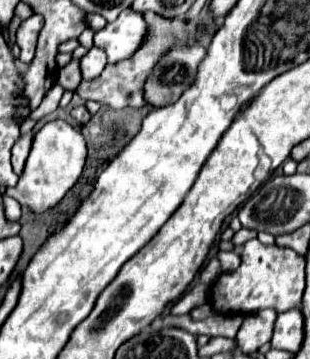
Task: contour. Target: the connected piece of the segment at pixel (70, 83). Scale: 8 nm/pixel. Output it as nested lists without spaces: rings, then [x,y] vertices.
[[[71,60],[65,68],[59,70],[57,74],[57,84],[61,84],[65,90],[75,90],[81,82],[81,68],[79,60]]]

